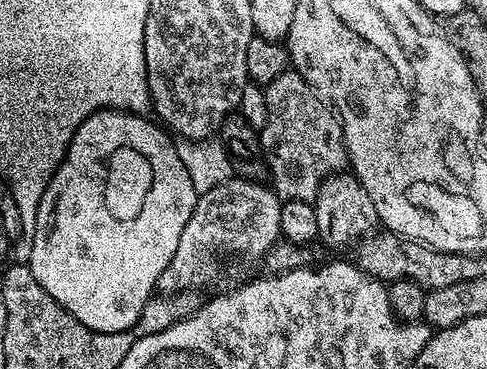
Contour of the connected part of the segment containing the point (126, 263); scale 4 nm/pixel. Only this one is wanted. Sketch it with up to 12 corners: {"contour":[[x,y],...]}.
{"contour":[[101,108],[40,198],[28,263],[123,332],[200,195],[171,133]]}

